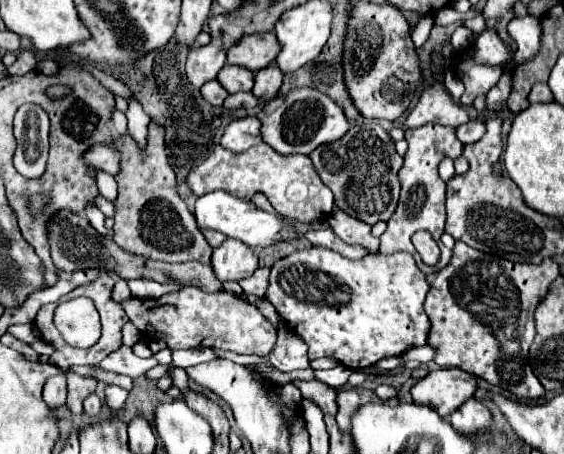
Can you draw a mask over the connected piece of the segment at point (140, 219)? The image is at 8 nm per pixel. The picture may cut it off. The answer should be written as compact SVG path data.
M150 123L148 133L148 147L142 155L138 145L130 139L116 139L116 149L122 153L120 161L120 175L118 181L118 199L116 199L116 217L114 217L114 235L118 247L126 249L128 253L158 259L158 261L200 261L210 263L212 247L206 243L204 235L200 233L192 213L188 211L186 203L178 197L176 191L176 175L166 157L164 145L164 129L158 123Z

